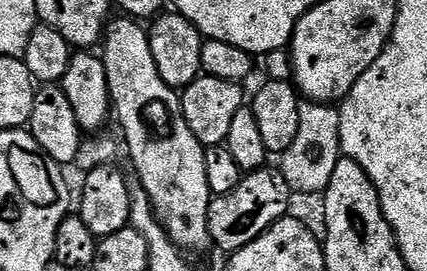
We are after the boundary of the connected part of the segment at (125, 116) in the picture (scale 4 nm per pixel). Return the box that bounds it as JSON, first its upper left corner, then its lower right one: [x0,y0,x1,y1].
[99,17,211,252]

